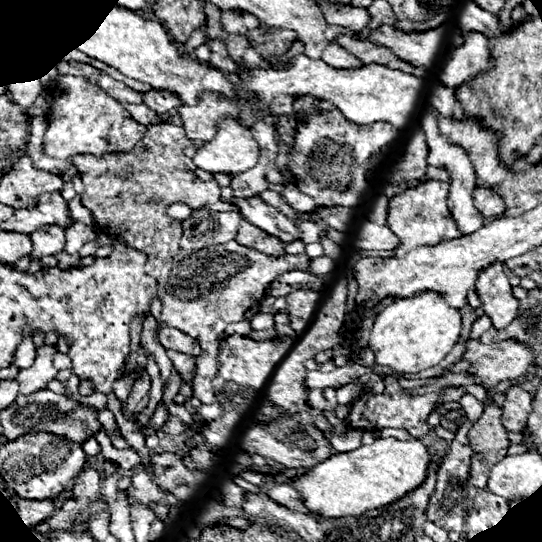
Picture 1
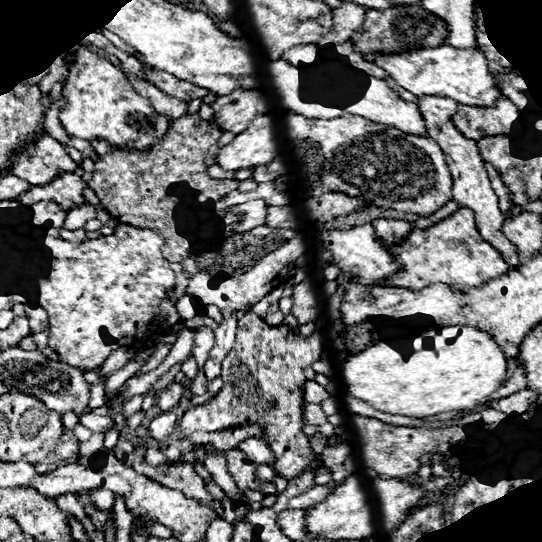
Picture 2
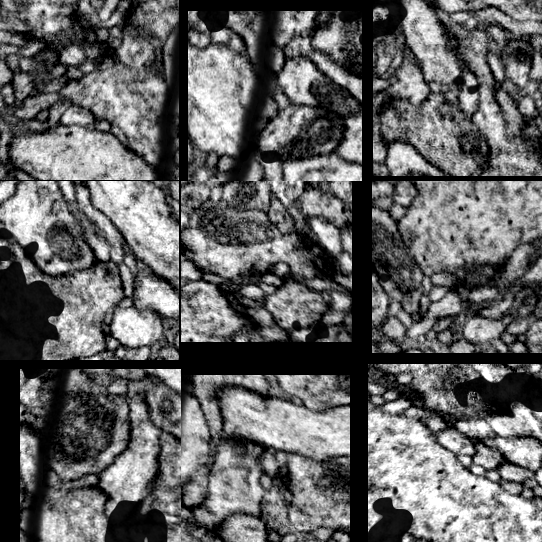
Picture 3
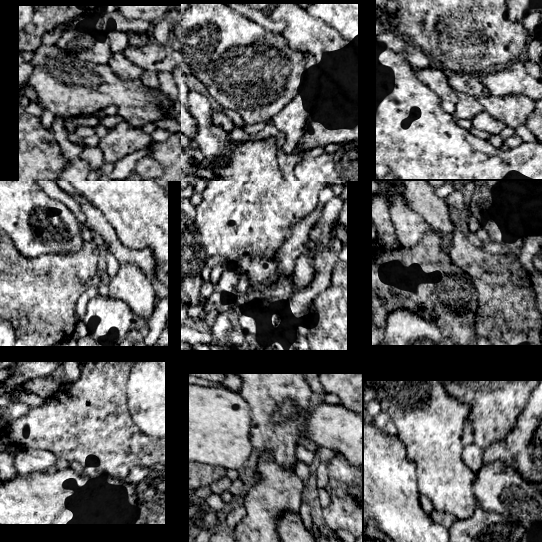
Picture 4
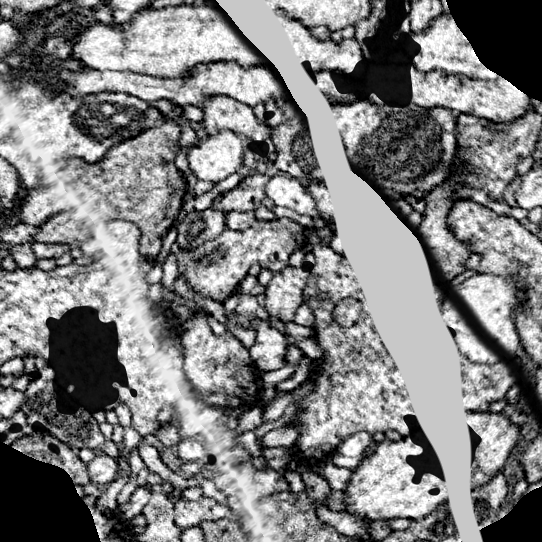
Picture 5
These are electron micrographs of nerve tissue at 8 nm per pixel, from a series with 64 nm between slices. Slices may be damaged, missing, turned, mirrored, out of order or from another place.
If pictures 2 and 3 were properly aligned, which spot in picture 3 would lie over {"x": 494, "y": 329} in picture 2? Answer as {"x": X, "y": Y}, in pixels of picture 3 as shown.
{"x": 210, "y": 414}

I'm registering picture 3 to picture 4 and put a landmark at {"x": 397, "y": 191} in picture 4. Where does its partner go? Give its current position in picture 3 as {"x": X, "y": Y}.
{"x": 427, "y": 35}

